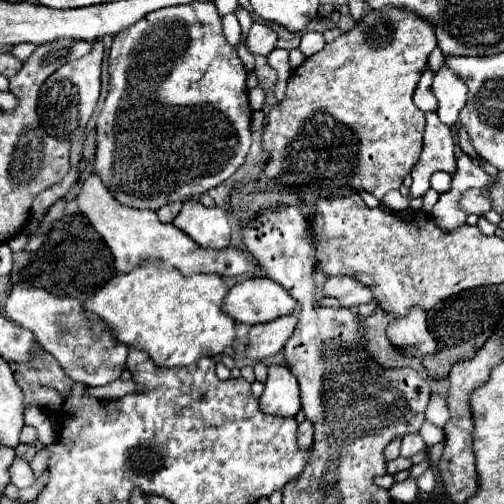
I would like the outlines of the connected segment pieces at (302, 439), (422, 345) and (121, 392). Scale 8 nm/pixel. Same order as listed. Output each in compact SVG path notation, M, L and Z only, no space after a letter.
M303 420L303 422L299 424L297 434L299 434L299 444L301 444L303 448L307 448L307 446L313 444L313 426L311 426L309 420Z
M421 306L409 308L405 316L395 316L387 326L387 338L395 348L405 348L407 344L417 346L417 356L435 352L435 340L427 330L425 310Z
M115 380L107 386L101 386L101 388L87 388L85 390L85 396L89 398L101 398L101 400L111 400L107 396L125 396L125 394L131 394L135 392L135 382L133 380Z

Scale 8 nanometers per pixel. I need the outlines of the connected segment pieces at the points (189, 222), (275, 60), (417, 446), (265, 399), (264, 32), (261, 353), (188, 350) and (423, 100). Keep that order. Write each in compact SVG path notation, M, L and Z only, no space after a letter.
M197 200L183 202L181 212L175 216L173 224L185 232L201 248L227 248L231 238L229 216L221 208L205 208Z
M275 48L275 50L267 56L267 62L269 62L269 66L275 68L277 74L279 74L275 94L277 94L277 100L283 100L283 96L285 96L285 82L287 82L289 74L291 74L289 52L287 52L287 50L281 50L281 48Z
M407 434L407 436L403 436L403 444L401 444L401 456L411 458L413 454L421 452L421 450L423 450L423 446L425 446L425 442L423 442L423 438L421 438L419 434Z
M269 366L269 378L265 382L265 392L259 398L259 404L267 414L295 416L299 412L299 384L287 366Z
M255 22L247 34L247 50L253 56L267 56L277 42L277 34L269 26Z
M279 316L273 322L267 324L255 324L249 332L249 344L247 344L247 356L249 358L267 358L285 346L289 336L295 330L295 316Z
M145 260L133 272L117 274L85 306L103 318L123 344L147 350L165 368L189 366L203 356L221 354L235 340L235 320L223 312L227 286L217 274L181 276L161 260Z
M425 70L417 88L415 88L415 94L413 94L413 102L419 110L423 112L429 112L429 110L435 110L437 108L437 100L433 96L433 90L431 90L431 82L433 82L433 72L431 70Z

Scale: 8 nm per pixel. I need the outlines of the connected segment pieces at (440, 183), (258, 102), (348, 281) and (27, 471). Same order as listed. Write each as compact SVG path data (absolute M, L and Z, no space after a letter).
M439 171L435 172L430 179L430 186L433 190L437 190L439 194L447 192L450 189L452 182L452 176L449 173Z
M255 86L253 90L249 90L249 104L251 104L253 110L261 110L263 100L265 100L265 92L263 92L261 86Z
M351 276L327 278L323 294L341 300L345 308L355 308L359 304L367 304L373 300L373 290L367 284L361 284L357 278L351 278Z
M15 460L11 464L11 472L9 474L11 474L11 484L15 484L17 488L29 488L37 480L33 470L31 470L31 466L27 462L23 462L23 460Z

